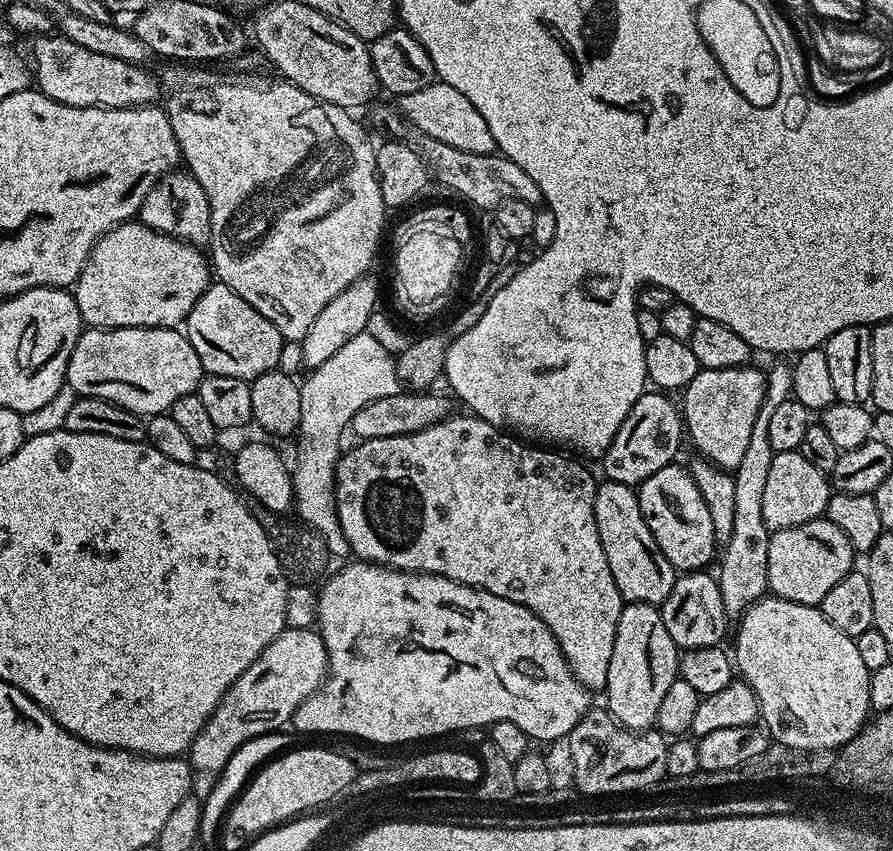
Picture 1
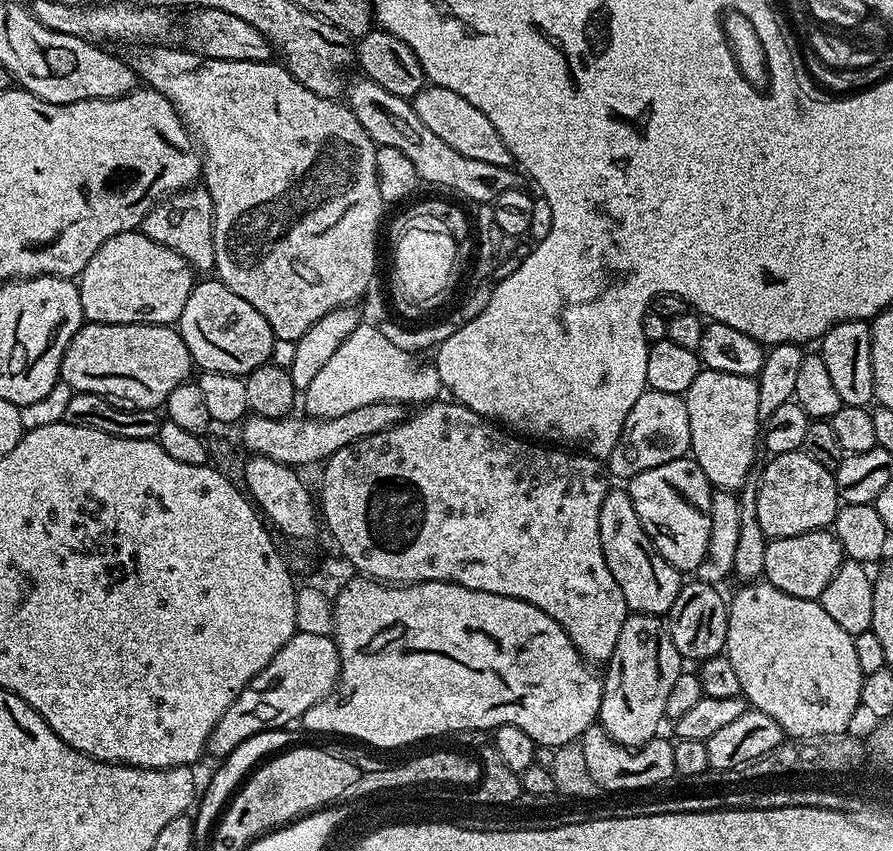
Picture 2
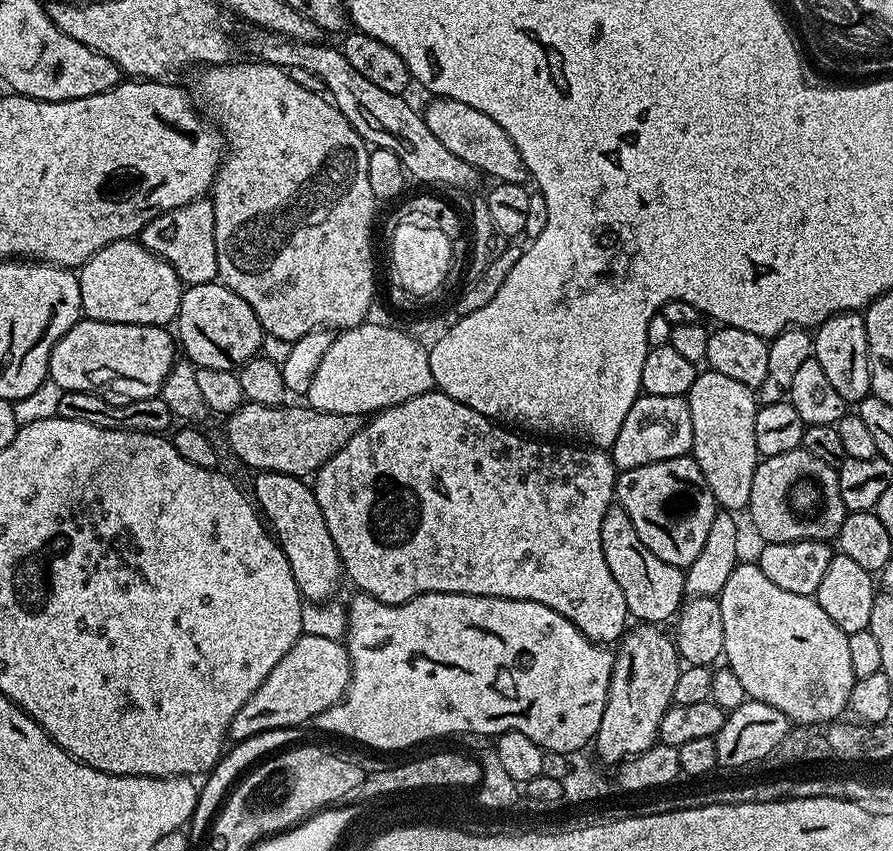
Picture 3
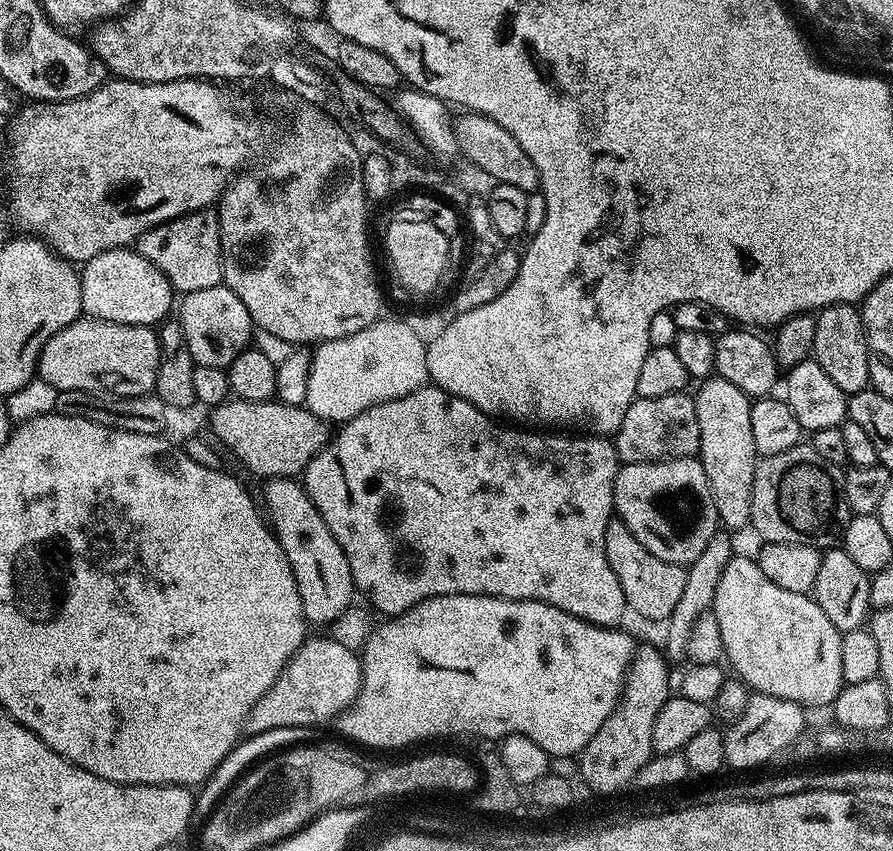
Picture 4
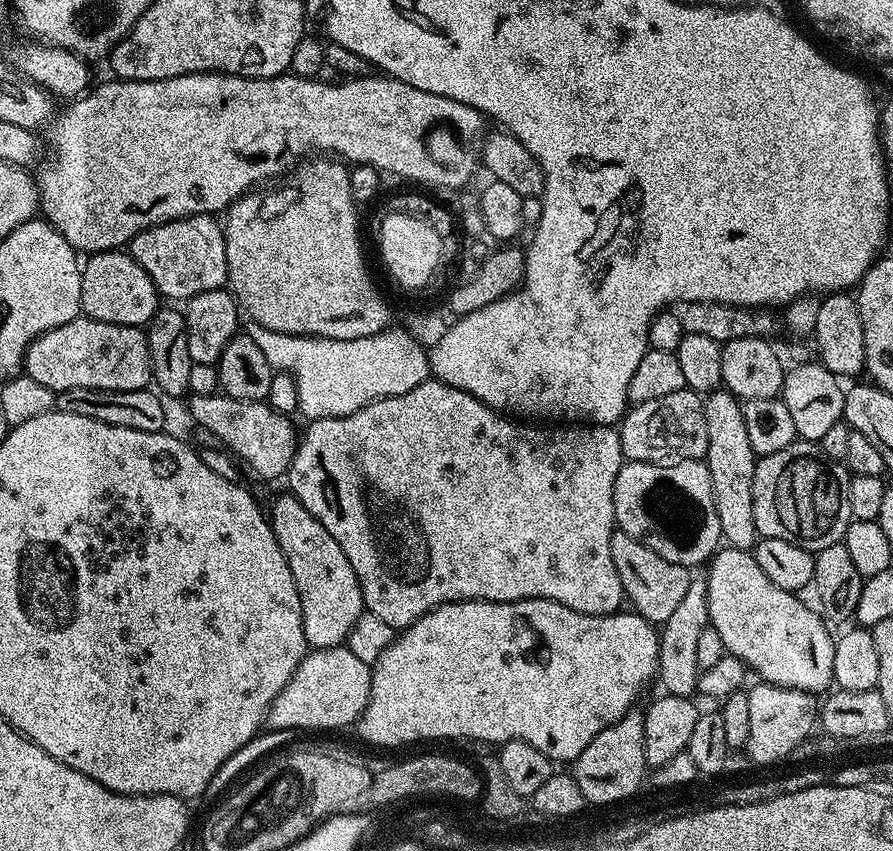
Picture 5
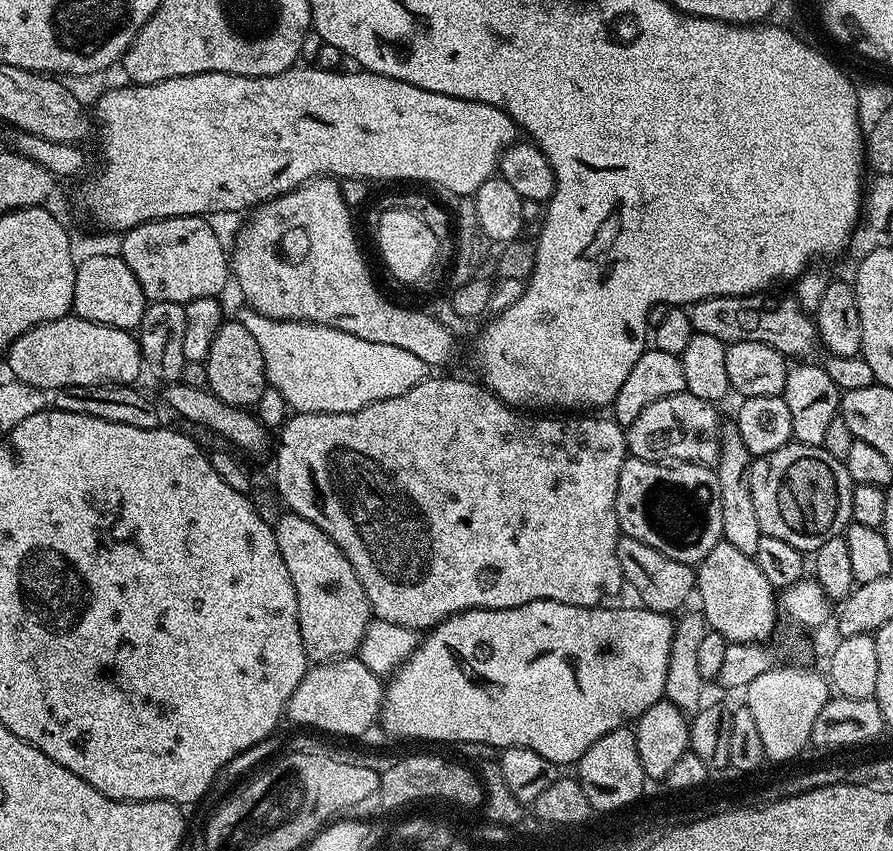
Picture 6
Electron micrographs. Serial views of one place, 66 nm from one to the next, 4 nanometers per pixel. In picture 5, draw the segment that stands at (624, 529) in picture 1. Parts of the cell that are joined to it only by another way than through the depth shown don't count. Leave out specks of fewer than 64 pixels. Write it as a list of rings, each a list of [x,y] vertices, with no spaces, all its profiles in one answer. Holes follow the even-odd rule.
[[[619,530],[613,531],[610,538],[610,554],[614,558],[627,603],[642,618],[662,626],[666,618],[674,614],[674,609],[681,604],[682,598],[686,598],[686,590],[690,590],[690,582],[694,579],[693,573],[674,562],[666,562],[662,554],[654,554],[650,546]]]

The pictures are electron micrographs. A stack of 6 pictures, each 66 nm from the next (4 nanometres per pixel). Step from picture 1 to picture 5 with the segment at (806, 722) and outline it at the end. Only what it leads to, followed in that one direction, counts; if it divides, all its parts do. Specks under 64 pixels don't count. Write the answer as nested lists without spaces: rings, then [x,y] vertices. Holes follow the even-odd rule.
[[[721,547],[712,557],[706,571],[708,623],[714,630],[718,630],[718,638],[722,638],[727,655],[743,660],[751,671],[753,668],[760,675],[757,677],[765,684],[819,694],[827,684],[833,683],[836,641],[833,633],[828,633],[828,628],[824,625],[825,617],[815,607],[807,608],[797,593],[774,586],[774,582],[770,582],[766,574],[762,574],[762,566],[758,566],[755,555],[743,548]]]

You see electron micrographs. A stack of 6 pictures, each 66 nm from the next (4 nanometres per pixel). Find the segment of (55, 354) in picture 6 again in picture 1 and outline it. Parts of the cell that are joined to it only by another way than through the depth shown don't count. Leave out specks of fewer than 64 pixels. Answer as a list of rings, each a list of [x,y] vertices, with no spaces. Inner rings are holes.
[[[85,327],[80,333],[78,342],[74,346],[74,350],[70,354],[70,362],[68,363],[67,387],[75,390],[77,397],[93,396],[94,398],[102,398],[111,404],[122,406],[126,410],[130,410],[136,416],[141,418],[151,418],[167,413],[174,406],[174,402],[178,402],[178,398],[186,398],[193,395],[199,389],[200,381],[204,379],[206,373],[202,362],[198,358],[198,350],[194,350],[194,346],[190,346],[187,335],[179,327],[175,328],[90,328]]]

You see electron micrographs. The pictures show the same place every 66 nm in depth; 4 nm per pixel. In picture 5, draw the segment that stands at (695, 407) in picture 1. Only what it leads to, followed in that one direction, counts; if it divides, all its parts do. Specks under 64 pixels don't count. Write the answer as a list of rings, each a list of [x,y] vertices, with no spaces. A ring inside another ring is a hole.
[[[717,390],[704,400],[706,414],[706,438],[708,455],[706,463],[710,470],[714,502],[718,510],[721,537],[731,547],[751,549],[758,539],[754,522],[754,470],[756,469],[756,451],[750,446],[746,435],[746,418],[741,401],[727,390]]]

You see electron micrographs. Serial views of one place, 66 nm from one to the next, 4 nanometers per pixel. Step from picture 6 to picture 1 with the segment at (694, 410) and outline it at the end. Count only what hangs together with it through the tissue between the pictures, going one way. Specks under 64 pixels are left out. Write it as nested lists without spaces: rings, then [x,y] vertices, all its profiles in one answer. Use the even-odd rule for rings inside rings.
[[[660,390],[645,391],[643,396],[634,402],[630,414],[626,414],[626,422],[614,434],[614,442],[602,457],[604,476],[614,482],[638,486],[650,474],[658,474],[662,466],[673,463],[680,452],[680,443],[685,443],[686,429],[681,409],[671,400],[671,395]]]

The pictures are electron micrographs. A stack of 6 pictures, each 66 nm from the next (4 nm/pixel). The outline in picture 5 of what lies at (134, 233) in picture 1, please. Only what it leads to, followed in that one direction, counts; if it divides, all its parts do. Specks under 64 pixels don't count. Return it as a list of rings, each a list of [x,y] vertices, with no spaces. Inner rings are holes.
[[[113,250],[89,255],[83,261],[80,277],[82,278],[80,310],[91,320],[144,326],[156,313],[158,293],[154,282],[150,282],[150,274],[146,274],[146,270],[142,270],[142,266],[138,266],[138,262],[127,251]]]

